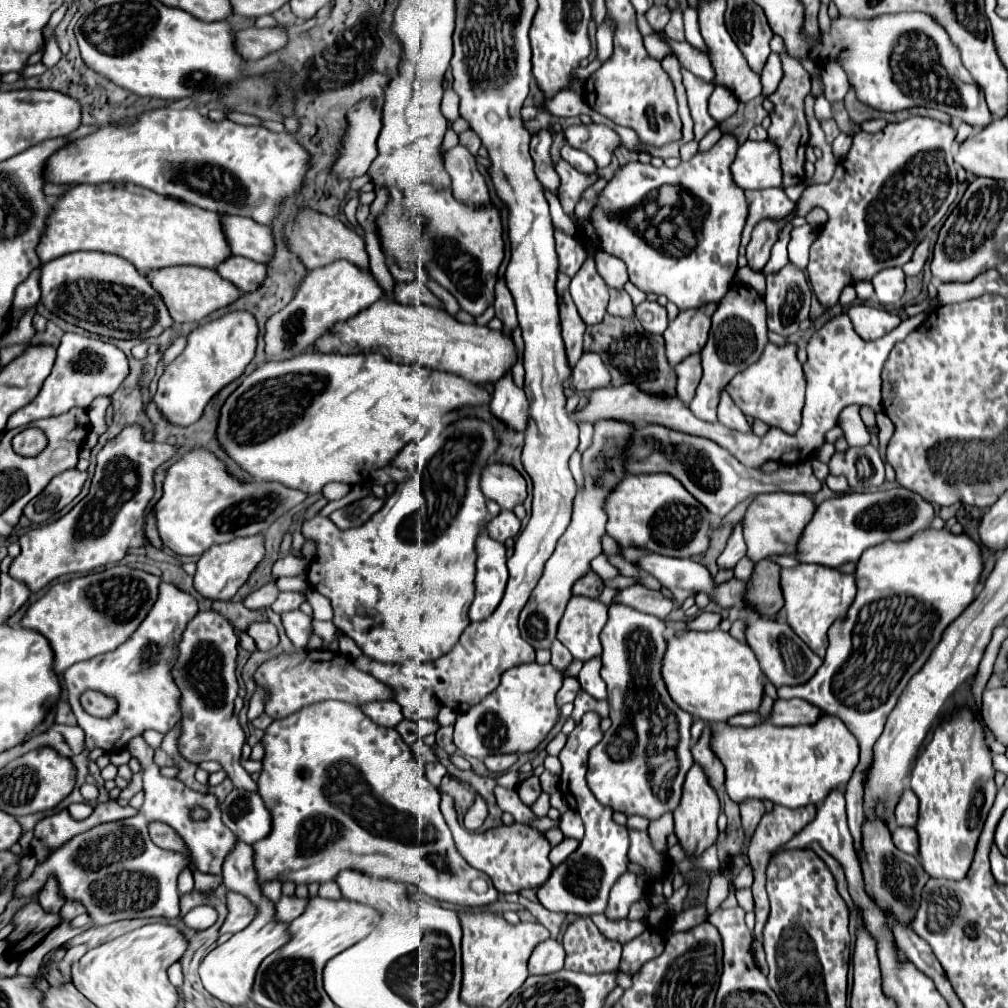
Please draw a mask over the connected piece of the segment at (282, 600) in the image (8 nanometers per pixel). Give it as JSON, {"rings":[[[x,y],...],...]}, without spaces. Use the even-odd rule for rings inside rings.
{"rings":[[[279,593],[279,597],[275,599],[275,603],[271,605],[271,609],[275,613],[285,613],[285,611],[293,611],[293,609],[299,609],[299,605],[303,603],[303,593]]]}

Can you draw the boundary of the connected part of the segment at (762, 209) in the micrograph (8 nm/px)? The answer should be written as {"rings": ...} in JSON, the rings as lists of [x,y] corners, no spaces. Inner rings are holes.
{"rings":[[[763,189],[763,191],[747,191],[749,201],[749,219],[741,235],[739,254],[745,255],[746,246],[751,239],[751,231],[759,221],[783,221],[787,213],[795,209],[795,203],[785,195],[783,189]]]}

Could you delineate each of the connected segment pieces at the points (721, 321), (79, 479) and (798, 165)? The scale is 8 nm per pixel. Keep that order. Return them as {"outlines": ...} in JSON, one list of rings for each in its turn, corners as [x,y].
{"outlines":[[[[739,281],[731,283],[731,289],[719,301],[719,309],[713,315],[713,327],[711,327],[711,333],[709,333],[709,341],[701,351],[703,379],[697,387],[695,399],[689,405],[693,415],[703,419],[703,421],[715,423],[721,391],[735,377],[735,373],[747,369],[751,363],[755,363],[761,357],[765,345],[767,345],[765,303],[759,299],[759,295],[749,285],[743,285]]],[[[67,469],[59,473],[35,499],[27,503],[25,517],[31,519],[33,523],[45,523],[79,495],[85,481],[87,481],[87,471]]],[[[781,53],[781,65],[783,65],[783,79],[773,95],[769,95],[769,101],[773,103],[773,111],[769,111],[771,117],[771,127],[769,137],[779,145],[781,151],[781,169],[783,169],[783,187],[797,185],[805,179],[803,163],[805,163],[805,149],[809,143],[809,129],[807,129],[807,119],[805,119],[805,97],[811,91],[811,77],[803,69],[803,65],[789,57],[787,53]]]]}

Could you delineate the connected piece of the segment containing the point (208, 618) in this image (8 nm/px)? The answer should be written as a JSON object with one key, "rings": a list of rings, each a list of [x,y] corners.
{"rings":[[[199,611],[189,621],[179,643],[179,655],[171,675],[181,691],[181,735],[177,737],[179,755],[191,763],[219,761],[229,773],[235,789],[257,791],[257,783],[239,765],[241,747],[245,743],[245,731],[233,713],[233,701],[237,697],[237,635],[231,623],[217,611]]]}

